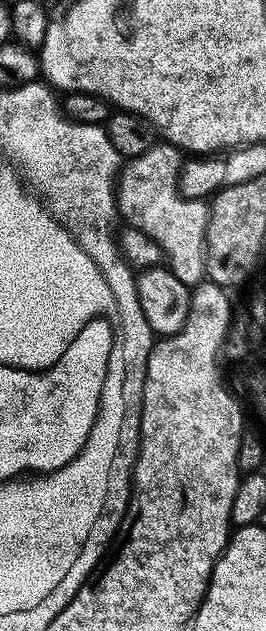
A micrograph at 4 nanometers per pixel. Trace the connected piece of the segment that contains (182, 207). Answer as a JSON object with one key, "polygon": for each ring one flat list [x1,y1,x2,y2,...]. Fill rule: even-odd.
{"polygon":[[155,143,144,155,131,157,121,166,116,178,116,209,127,226,144,231,162,248,164,261,180,279,180,283,191,287,199,285,206,277,206,228,210,210,205,200,194,200,183,197,179,192,179,173,184,162,183,154,176,146,169,143]]}

